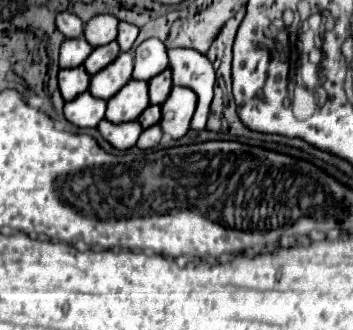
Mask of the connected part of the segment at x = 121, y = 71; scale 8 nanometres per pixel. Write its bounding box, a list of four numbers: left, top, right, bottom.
[90,52,132,100]

